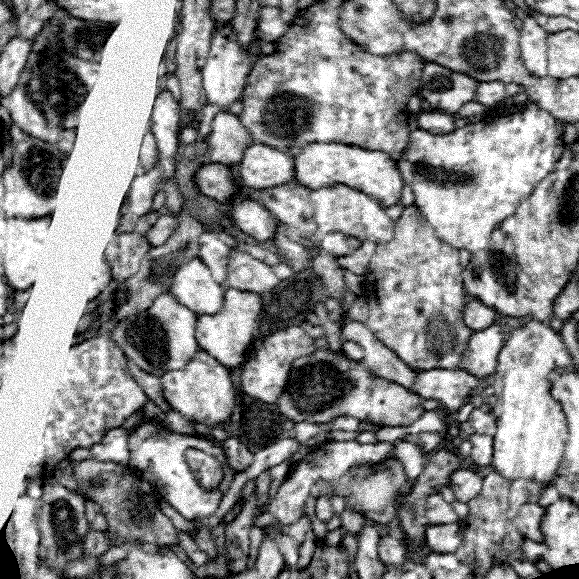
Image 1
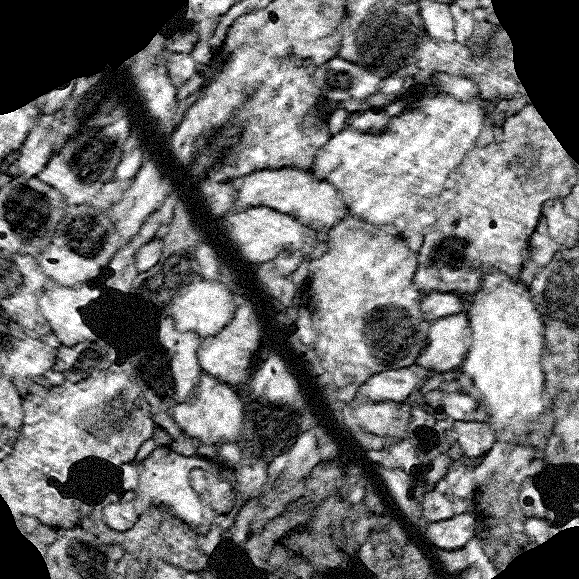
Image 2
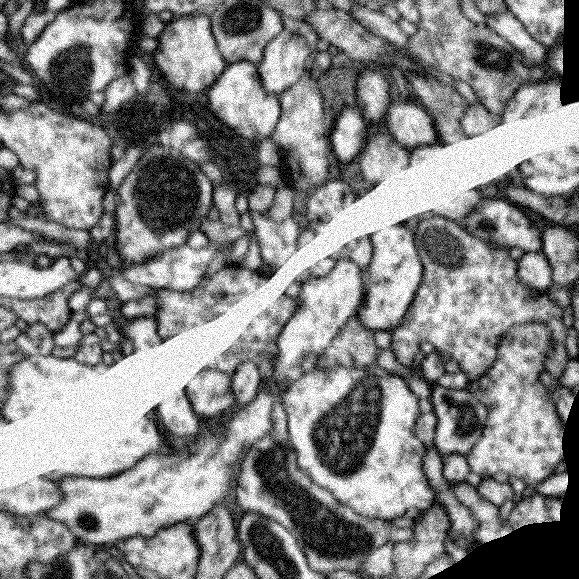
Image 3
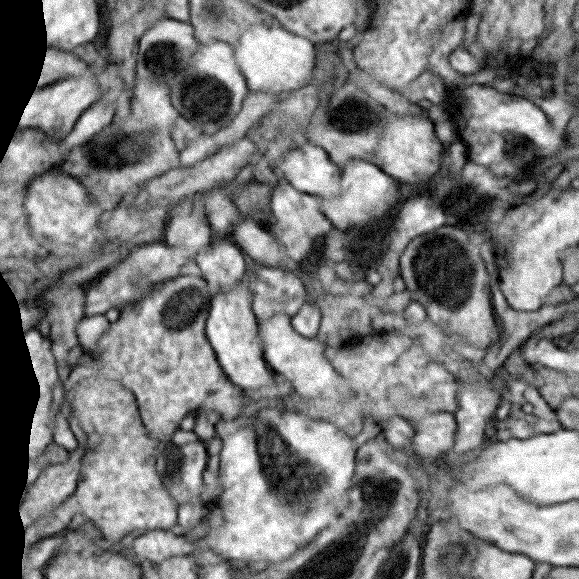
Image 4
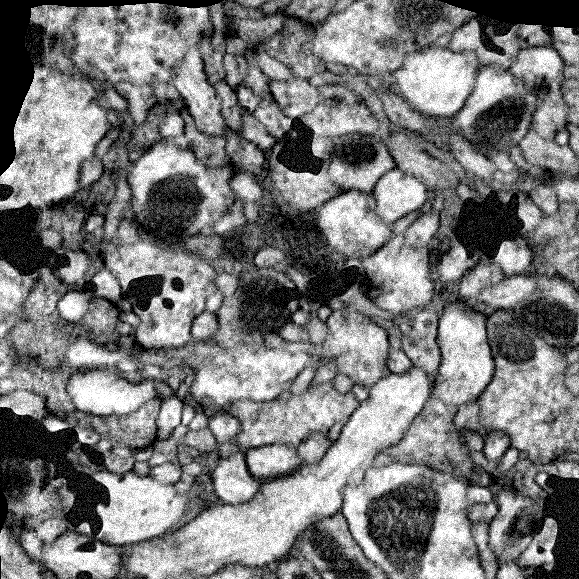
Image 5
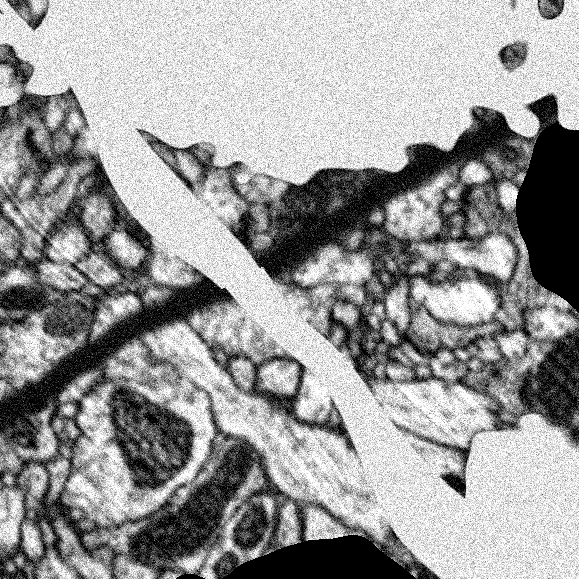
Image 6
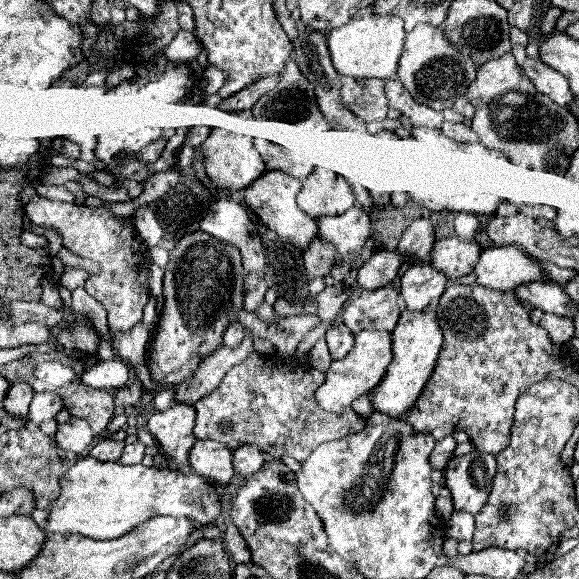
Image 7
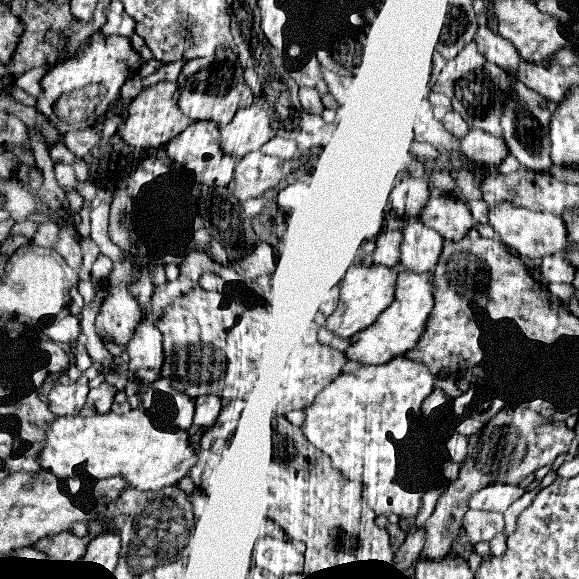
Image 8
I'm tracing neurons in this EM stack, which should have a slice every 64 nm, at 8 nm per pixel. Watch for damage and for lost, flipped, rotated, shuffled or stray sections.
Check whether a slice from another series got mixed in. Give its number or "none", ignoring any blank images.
none

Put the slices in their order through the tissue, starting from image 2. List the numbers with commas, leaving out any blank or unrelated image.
2, 8, 1, 7, 4, 3, 6, 5

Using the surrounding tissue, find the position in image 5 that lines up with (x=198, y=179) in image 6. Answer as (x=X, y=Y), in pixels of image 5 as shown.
(x=417, y=237)

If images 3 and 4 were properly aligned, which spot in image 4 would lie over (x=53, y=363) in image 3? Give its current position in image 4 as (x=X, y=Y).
(x=562, y=438)

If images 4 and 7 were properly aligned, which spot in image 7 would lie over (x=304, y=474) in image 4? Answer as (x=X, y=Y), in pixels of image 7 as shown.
(x=346, y=496)

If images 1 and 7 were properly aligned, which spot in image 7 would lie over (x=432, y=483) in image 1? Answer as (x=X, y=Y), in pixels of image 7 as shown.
(x=78, y=397)

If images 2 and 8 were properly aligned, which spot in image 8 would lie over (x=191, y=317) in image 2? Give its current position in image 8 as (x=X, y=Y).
(x=241, y=123)

